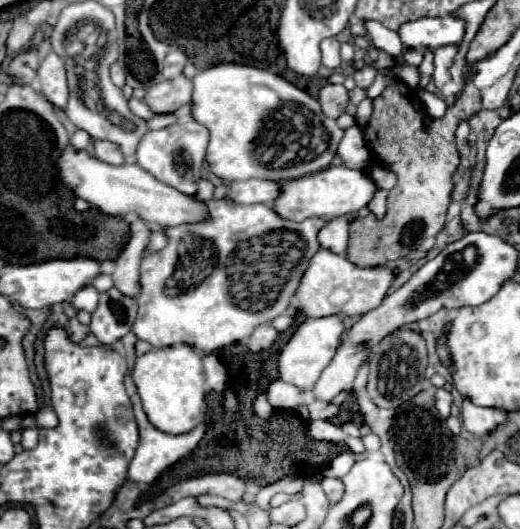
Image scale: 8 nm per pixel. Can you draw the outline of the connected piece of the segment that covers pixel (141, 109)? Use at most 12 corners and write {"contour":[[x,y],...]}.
{"contour":[[130,98],[130,110],[136,116],[154,116],[140,98]]}

